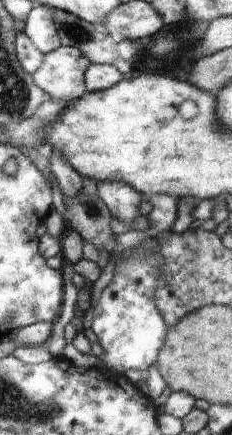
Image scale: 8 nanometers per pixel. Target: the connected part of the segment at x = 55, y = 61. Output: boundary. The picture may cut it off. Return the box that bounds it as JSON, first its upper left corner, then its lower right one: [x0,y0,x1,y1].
[32,45,91,105]

